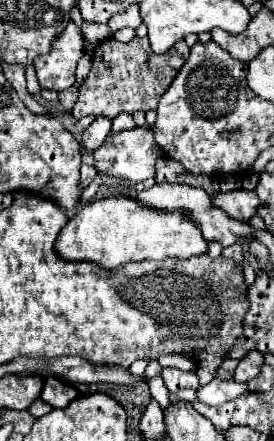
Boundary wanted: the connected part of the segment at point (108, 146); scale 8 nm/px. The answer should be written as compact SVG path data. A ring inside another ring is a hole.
M135 127L131 131L123 131L119 135L111 133L105 143L95 149L93 159L95 159L95 169L99 173L117 177L121 181L127 181L131 185L145 181L149 177L155 177L155 161L161 157L159 145L153 139L153 131L149 127Z

